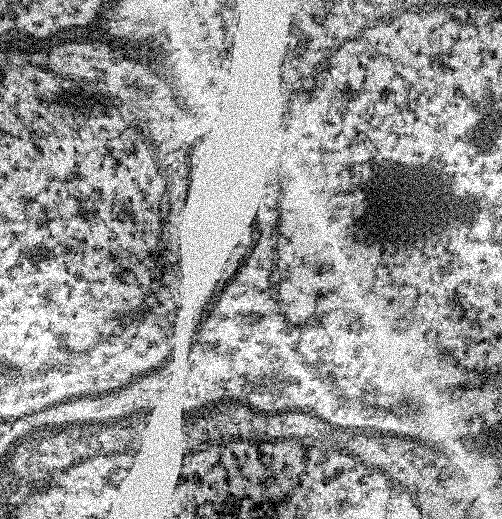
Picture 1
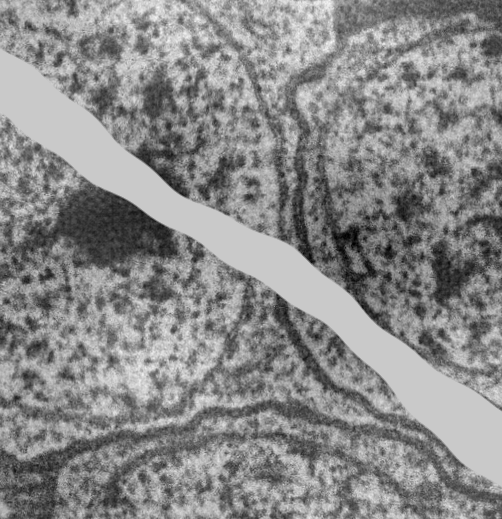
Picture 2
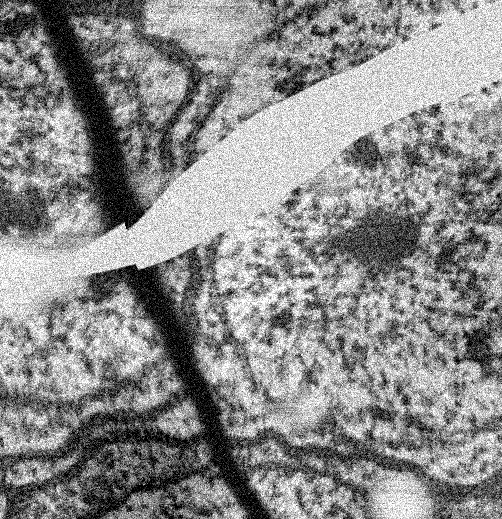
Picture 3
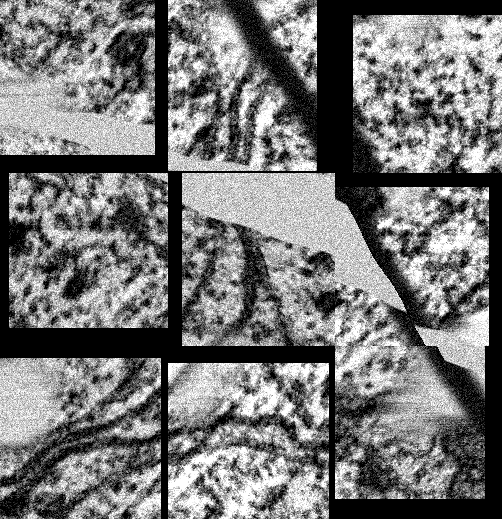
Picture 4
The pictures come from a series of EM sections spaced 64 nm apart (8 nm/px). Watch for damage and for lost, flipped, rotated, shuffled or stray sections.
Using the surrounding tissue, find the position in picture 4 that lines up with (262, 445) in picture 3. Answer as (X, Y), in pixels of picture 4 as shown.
(270, 431)

